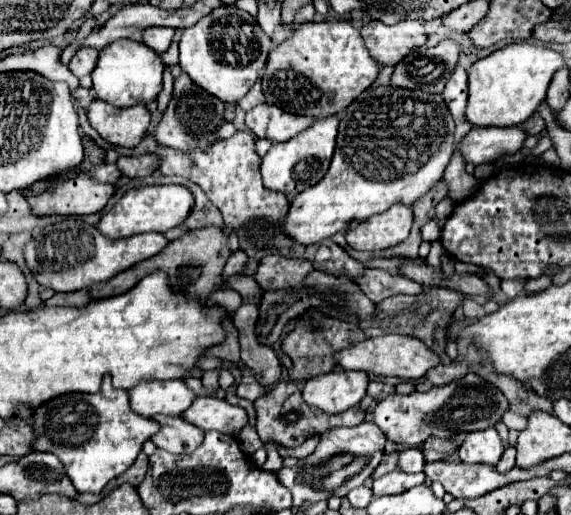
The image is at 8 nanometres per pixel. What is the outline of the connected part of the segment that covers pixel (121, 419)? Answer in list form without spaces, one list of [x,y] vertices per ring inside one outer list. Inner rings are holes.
[[[103,376],[101,392],[97,394],[63,394],[33,412],[35,444],[39,452],[51,452],[65,464],[65,472],[73,486],[85,494],[99,494],[113,478],[121,476],[139,456],[141,446],[161,426],[153,418],[139,416],[129,406],[129,392],[113,388],[111,376]]]

